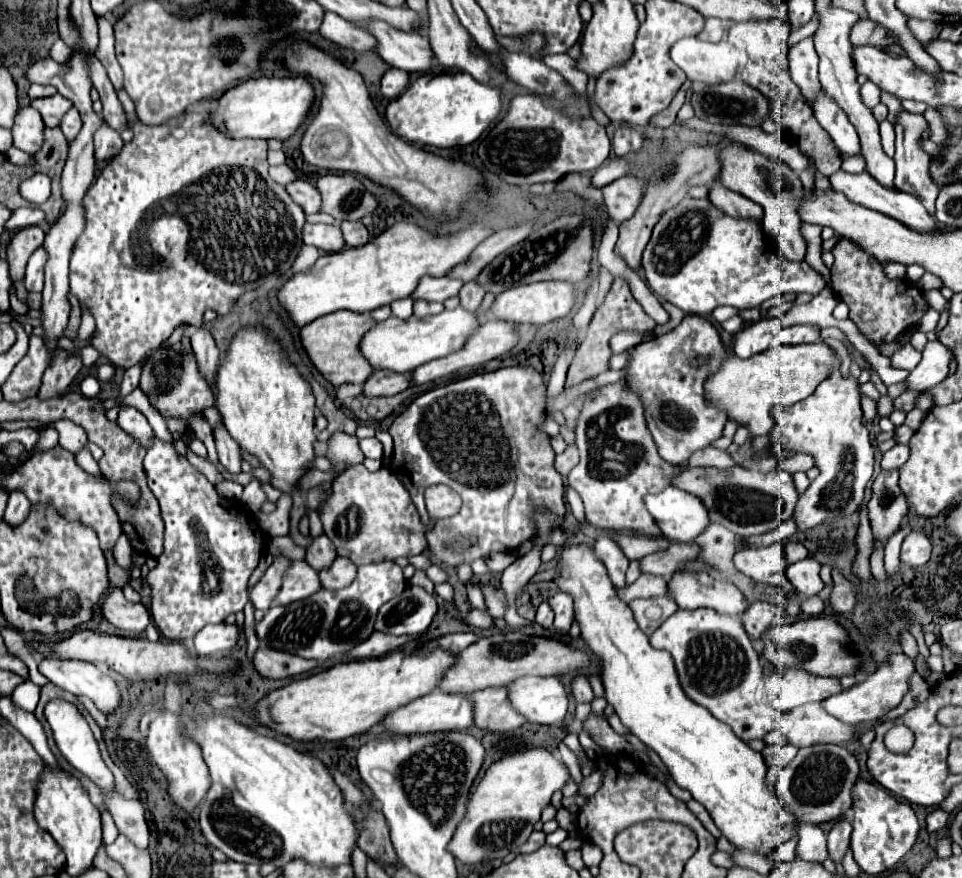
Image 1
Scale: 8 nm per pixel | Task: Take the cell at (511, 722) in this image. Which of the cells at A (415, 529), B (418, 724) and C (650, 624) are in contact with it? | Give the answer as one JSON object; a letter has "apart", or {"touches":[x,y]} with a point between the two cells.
{"A":"apart","B":{"touches":[474,710]},"C":"apart"}

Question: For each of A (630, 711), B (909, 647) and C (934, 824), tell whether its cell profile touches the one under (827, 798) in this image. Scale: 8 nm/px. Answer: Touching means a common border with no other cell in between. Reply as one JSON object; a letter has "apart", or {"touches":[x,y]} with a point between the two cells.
{"A":{"touches":[784,804]},"B":"apart","C":"apart"}

